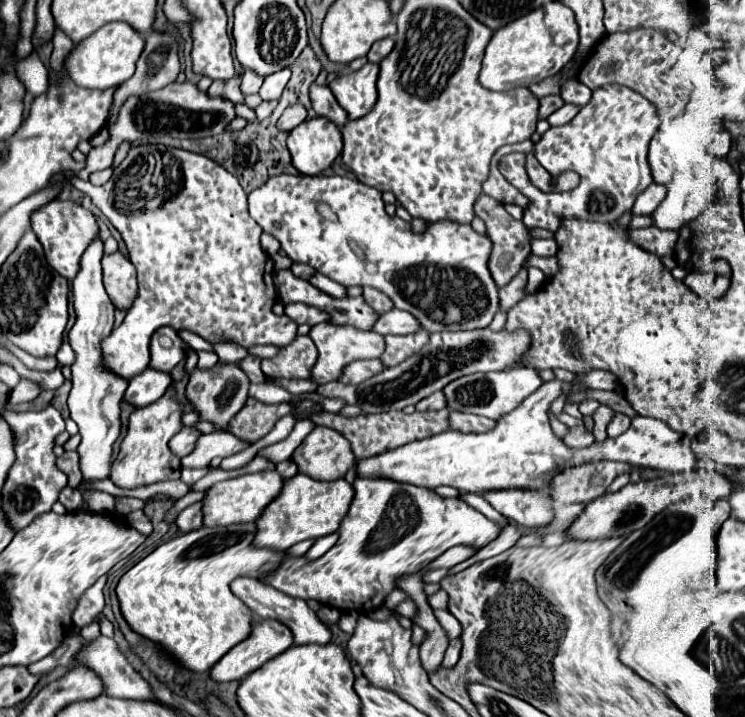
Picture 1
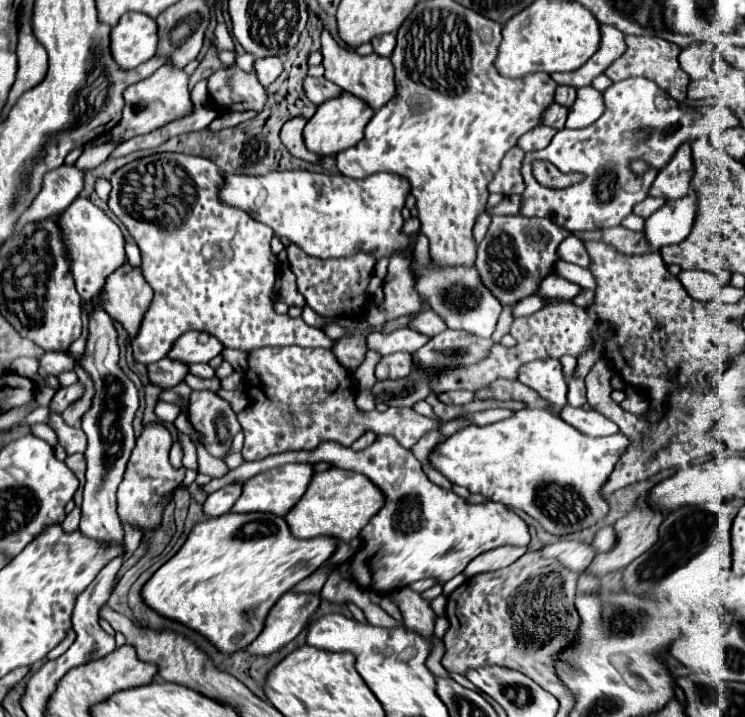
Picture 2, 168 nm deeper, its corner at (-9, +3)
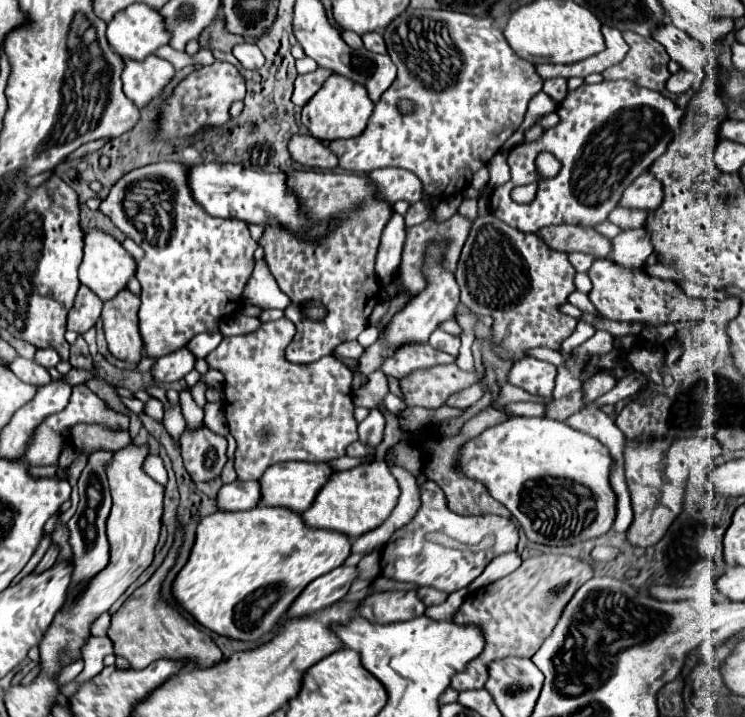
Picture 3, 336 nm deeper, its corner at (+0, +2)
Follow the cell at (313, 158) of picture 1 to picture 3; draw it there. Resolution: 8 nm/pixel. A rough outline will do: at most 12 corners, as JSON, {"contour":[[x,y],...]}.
{"contour":[[331,73],[303,107],[319,141],[361,135],[373,113],[365,87]]}

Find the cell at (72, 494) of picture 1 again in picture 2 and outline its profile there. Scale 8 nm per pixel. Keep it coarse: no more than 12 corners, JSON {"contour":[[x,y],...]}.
{"contour":[[76,506],[64,518],[62,528],[74,532],[82,516],[82,508]]}

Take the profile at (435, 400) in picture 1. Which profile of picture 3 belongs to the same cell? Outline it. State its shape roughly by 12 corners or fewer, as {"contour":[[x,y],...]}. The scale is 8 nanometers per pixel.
{"contour":[[471,385],[447,399],[449,407],[467,409],[477,403],[485,391]]}

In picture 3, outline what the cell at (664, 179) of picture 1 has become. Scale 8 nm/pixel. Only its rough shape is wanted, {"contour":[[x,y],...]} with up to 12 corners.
{"contour":[[637,177],[621,197],[625,209],[653,211],[661,205],[661,183]]}

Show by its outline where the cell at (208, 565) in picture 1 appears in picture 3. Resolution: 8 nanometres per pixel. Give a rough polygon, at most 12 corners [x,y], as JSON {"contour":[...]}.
{"contour":[[281,507],[201,519],[173,593],[253,641],[351,555]]}

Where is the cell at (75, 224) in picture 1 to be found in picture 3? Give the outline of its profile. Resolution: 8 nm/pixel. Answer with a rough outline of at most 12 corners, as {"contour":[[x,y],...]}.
{"contour":[[85,231],[79,281],[101,301],[127,287],[135,259],[109,233]]}

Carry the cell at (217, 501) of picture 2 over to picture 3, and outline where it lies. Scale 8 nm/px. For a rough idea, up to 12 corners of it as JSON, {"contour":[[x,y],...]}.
{"contour":[[239,479],[223,485],[219,509],[255,509],[261,499],[259,483]]}

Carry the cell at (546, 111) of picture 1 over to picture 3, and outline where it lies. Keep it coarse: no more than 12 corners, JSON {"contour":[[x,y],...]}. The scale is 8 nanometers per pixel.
{"contour":[[547,79],[543,91],[561,103],[567,95],[567,79]]}

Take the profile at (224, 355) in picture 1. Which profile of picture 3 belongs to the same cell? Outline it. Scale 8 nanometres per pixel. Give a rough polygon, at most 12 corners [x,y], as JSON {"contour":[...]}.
{"contour":[[207,402],[204,425],[226,436],[230,433],[223,403]]}

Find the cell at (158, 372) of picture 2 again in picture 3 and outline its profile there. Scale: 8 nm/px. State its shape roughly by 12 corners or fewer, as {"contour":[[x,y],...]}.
{"contour":[[183,347],[157,359],[153,377],[179,381],[193,371],[195,355]]}

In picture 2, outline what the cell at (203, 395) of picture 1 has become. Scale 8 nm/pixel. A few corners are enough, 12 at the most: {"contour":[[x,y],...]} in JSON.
{"contour":[[212,390],[188,398],[204,448],[224,458],[240,424],[232,404]]}

